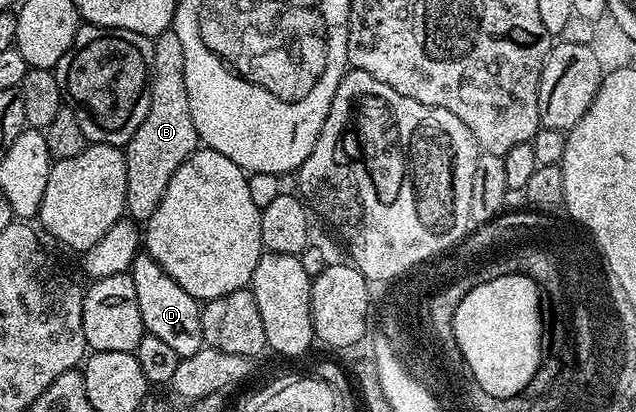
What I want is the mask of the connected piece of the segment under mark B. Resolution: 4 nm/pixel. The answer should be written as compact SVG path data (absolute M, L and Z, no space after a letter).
M174 29L155 36L150 109L146 109L146 117L142 117L142 125L134 129L134 137L130 137L130 141L123 148L126 161L126 211L137 221L147 221L154 213L154 209L158 209L166 193L166 185L170 185L170 177L174 177L178 165L182 165L182 161L189 159L198 147L194 117L190 117L190 97L186 93L185 65L186 57L182 57L182 41L178 41L178 33Z

